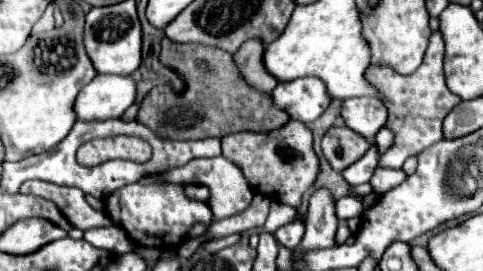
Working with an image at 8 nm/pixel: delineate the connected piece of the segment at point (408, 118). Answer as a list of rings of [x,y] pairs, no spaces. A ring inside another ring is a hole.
[[[434,31],[430,37],[430,45],[426,49],[422,65],[412,75],[400,75],[388,65],[374,65],[366,71],[364,79],[378,89],[380,101],[388,109],[388,121],[386,127],[392,129],[394,141],[390,149],[380,157],[380,165],[388,169],[400,169],[408,157],[418,155],[424,147],[440,141],[444,137],[442,133],[442,121],[444,117],[454,109],[454,105],[460,103],[458,95],[452,95],[446,89],[444,83],[444,39],[440,31]]]

